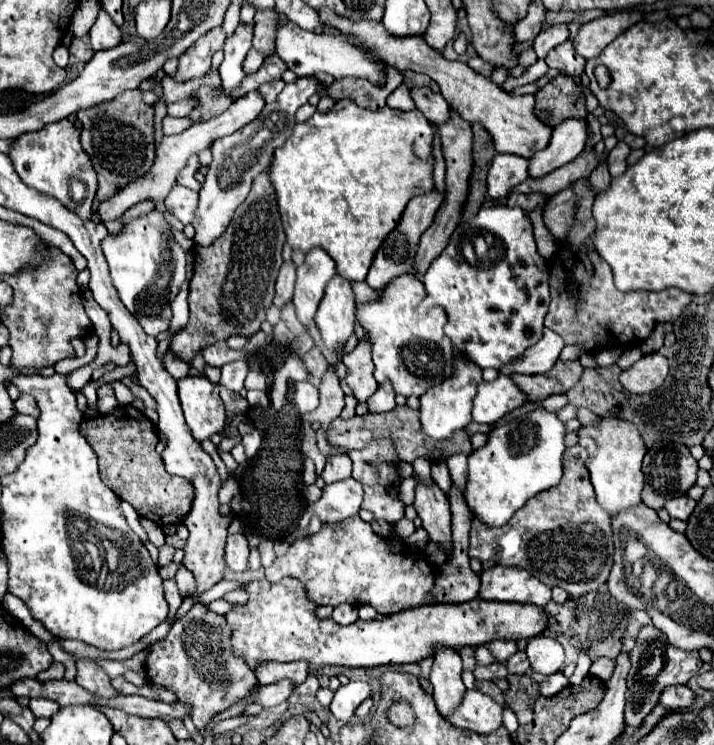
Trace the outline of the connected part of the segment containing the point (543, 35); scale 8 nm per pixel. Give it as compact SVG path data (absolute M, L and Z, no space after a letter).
M556 24L556 26L550 26L548 30L540 32L536 38L534 38L534 52L538 58L546 58L546 54L566 42L570 38L570 32L568 32L568 24Z

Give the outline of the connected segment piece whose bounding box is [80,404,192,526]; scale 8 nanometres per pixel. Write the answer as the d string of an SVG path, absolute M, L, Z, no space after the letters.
M132 404L116 406L112 414L96 420L84 418L80 434L94 448L100 462L100 476L122 500L130 502L134 510L158 526L180 524L192 504L192 486L188 480L166 472L162 458L156 454L158 434L154 424Z

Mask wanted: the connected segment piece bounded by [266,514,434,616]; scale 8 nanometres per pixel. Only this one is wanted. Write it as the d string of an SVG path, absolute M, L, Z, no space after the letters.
M358 514L340 524L344 524L344 532L336 532L336 524L324 524L318 534L294 542L284 556L266 568L266 580L276 583L284 576L294 576L304 582L310 600L316 604L370 604L384 616L432 602L434 570L424 554L394 552Z

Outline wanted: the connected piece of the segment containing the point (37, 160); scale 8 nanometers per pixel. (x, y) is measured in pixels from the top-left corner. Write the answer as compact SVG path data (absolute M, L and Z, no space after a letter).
M60 120L56 124L48 124L48 128L42 128L40 132L20 136L10 148L8 156L12 158L14 168L26 186L56 198L82 220L90 220L90 208L96 194L96 172L78 138L80 132L74 128L74 124Z

